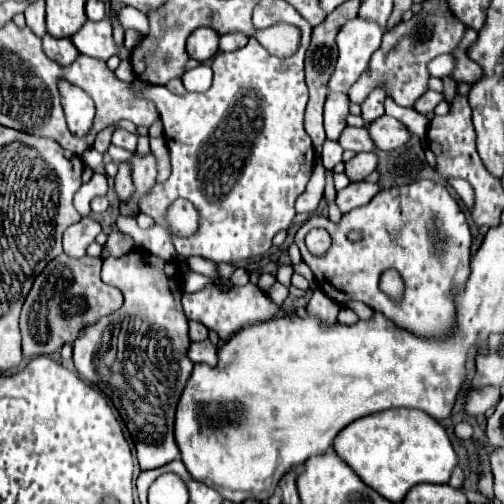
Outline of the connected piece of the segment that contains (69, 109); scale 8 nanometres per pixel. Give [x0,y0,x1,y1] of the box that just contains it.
[59,81,95,137]

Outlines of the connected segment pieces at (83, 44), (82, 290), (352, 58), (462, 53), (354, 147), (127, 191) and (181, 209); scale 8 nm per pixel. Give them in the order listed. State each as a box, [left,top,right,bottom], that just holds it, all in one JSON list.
[[71,17,129,61],[21,255,123,359],[329,17,383,93],[449,28,483,85],[339,127,373,153],[115,163,135,203],[165,199,199,237]]

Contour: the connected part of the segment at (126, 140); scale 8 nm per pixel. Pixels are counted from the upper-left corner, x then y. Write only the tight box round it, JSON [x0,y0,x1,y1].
[113,129,137,151]

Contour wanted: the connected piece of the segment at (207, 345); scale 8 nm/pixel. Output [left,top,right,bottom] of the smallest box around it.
[189,339,217,367]

